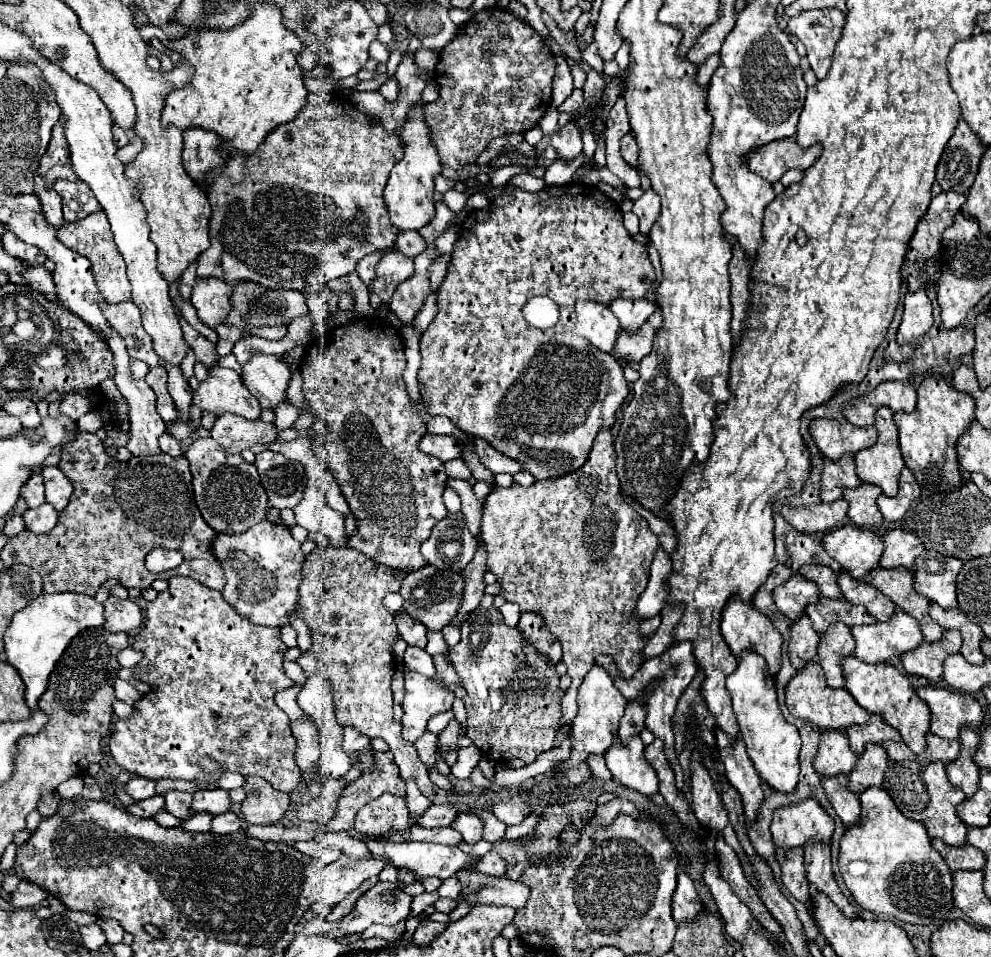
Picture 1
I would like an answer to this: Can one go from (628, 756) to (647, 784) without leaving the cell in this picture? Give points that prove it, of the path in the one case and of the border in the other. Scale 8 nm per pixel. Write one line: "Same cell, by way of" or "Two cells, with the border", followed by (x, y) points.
Same cell, by way of (625, 775)

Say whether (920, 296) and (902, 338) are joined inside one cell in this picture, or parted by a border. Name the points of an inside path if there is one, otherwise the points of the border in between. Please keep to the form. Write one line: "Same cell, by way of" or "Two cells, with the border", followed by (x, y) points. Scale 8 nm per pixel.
Same cell, by way of (910, 309)

